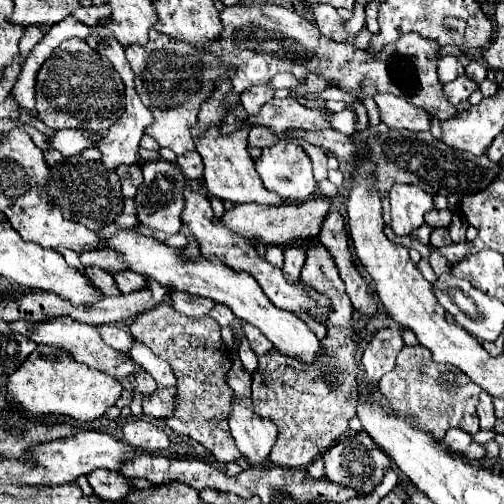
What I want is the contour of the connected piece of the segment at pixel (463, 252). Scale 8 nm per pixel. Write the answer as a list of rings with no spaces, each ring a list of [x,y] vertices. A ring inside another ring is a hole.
[[[464,242],[464,244],[448,244],[448,246],[442,246],[442,248],[438,248],[438,252],[444,256],[444,258],[448,258],[448,262],[450,264],[456,264],[456,262],[460,262],[460,260],[464,260],[466,256],[468,256],[468,242]]]

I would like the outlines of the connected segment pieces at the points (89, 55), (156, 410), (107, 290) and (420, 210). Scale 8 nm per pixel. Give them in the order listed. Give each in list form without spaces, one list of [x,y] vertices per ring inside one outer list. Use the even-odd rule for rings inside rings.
[[[70,38],[50,54],[38,72],[36,108],[38,118],[52,130],[82,128],[106,132],[124,114],[124,82],[110,60],[104,60],[82,38]]]
[[[158,388],[152,396],[144,396],[144,402],[142,402],[144,414],[154,420],[166,420],[168,412],[172,412],[172,408],[176,404],[174,400],[176,400],[174,388],[168,388],[168,390]]]
[[[84,266],[84,272],[94,282],[94,286],[100,288],[106,296],[118,296],[120,294],[116,284],[114,284],[114,278],[106,270],[102,270],[100,266]]]
[[[394,184],[388,198],[392,206],[392,230],[398,236],[410,236],[424,224],[424,214],[434,208],[432,196],[410,184]]]

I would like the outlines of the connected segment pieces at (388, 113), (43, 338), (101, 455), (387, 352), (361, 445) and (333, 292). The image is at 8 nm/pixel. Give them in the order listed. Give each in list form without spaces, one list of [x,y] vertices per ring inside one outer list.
[[[376,94],[374,102],[378,106],[380,118],[388,128],[406,128],[410,132],[426,132],[428,130],[428,114],[406,100],[400,100],[392,94]]]
[[[48,318],[44,322],[40,322],[32,334],[30,334],[30,340],[34,340],[36,344],[48,344],[48,346],[58,346],[58,348],[64,348],[68,350],[74,360],[78,362],[84,362],[84,364],[90,364],[92,368],[100,368],[112,376],[118,376],[118,378],[128,378],[128,376],[134,376],[136,370],[138,370],[138,364],[136,362],[128,362],[122,358],[122,354],[118,350],[114,350],[112,346],[108,346],[98,328],[92,326],[92,324],[82,324],[78,320],[72,320],[72,318]]]
[[[78,432],[76,436],[36,446],[36,450],[32,450],[28,454],[28,458],[36,460],[38,468],[30,468],[24,462],[14,462],[12,464],[12,472],[16,474],[16,478],[22,478],[26,482],[52,482],[52,484],[72,482],[72,480],[76,480],[82,474],[94,472],[96,468],[118,470],[120,464],[126,458],[134,456],[132,450],[134,448],[130,444],[126,444],[122,440],[116,440],[110,434],[104,434],[104,432]]]
[[[400,326],[382,328],[372,336],[362,356],[362,364],[366,370],[368,382],[372,386],[376,386],[380,378],[396,366],[396,356],[402,348],[404,348],[404,340],[402,340]]]
[[[362,430],[356,436],[344,438],[338,444],[334,444],[324,456],[326,462],[326,474],[324,478],[348,488],[356,488],[362,494],[370,494],[384,478],[384,470],[390,468],[388,456],[382,452],[382,448],[376,448],[376,442]]]
[[[308,242],[308,258],[302,268],[302,282],[324,292],[332,300],[332,316],[328,322],[328,336],[322,340],[324,356],[320,364],[304,366],[294,358],[280,352],[266,352],[258,356],[258,368],[252,372],[252,402],[254,412],[262,418],[270,418],[278,426],[278,440],[270,452],[270,460],[284,468],[306,468],[320,454],[338,442],[348,430],[348,422],[356,412],[356,374],[354,364],[356,344],[352,340],[352,304],[344,290],[344,282],[338,276],[338,268],[332,256],[320,242]]]

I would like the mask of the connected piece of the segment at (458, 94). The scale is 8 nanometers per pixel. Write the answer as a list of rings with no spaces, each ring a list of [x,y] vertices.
[[[466,74],[458,76],[454,82],[444,86],[444,92],[448,94],[448,100],[452,104],[460,104],[462,100],[468,100],[472,96],[472,92],[476,92],[476,90],[478,90],[478,82],[470,80]]]

